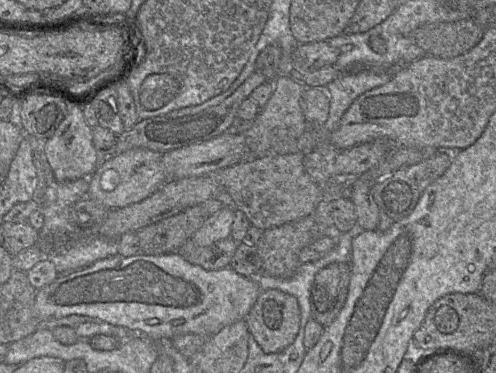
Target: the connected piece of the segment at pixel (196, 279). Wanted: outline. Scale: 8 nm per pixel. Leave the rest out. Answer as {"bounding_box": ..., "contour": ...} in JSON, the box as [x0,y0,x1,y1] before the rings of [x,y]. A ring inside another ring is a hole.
{"bounding_box":[34,253,261,339],"contour":[[[178,253],[132,257],[116,254],[71,274],[59,275],[51,284],[37,290],[34,308],[39,326],[40,321],[83,315],[123,327],[127,331],[140,332],[148,338],[172,339],[185,334],[212,336],[235,322],[245,320],[261,292],[255,278],[242,276],[232,267],[205,270],[189,263]]]}

